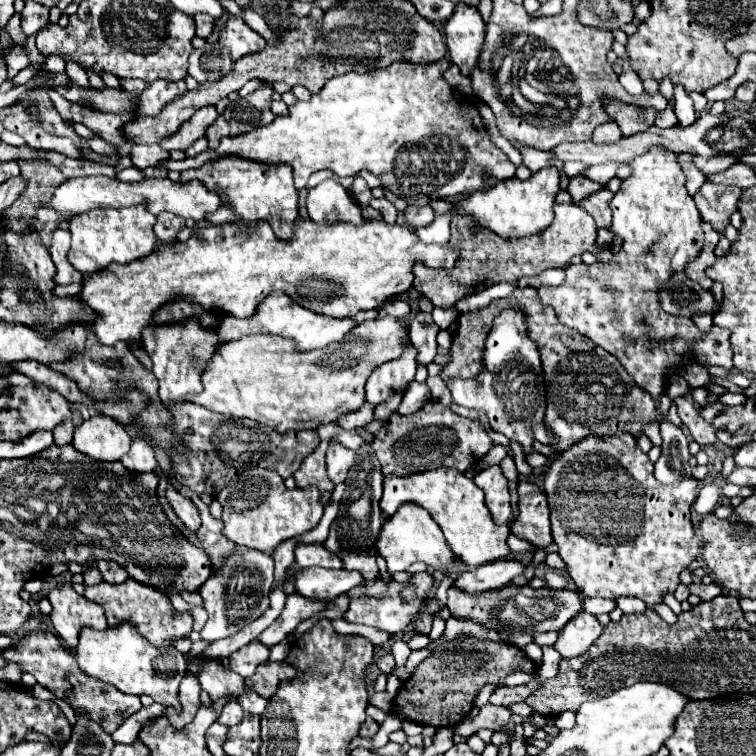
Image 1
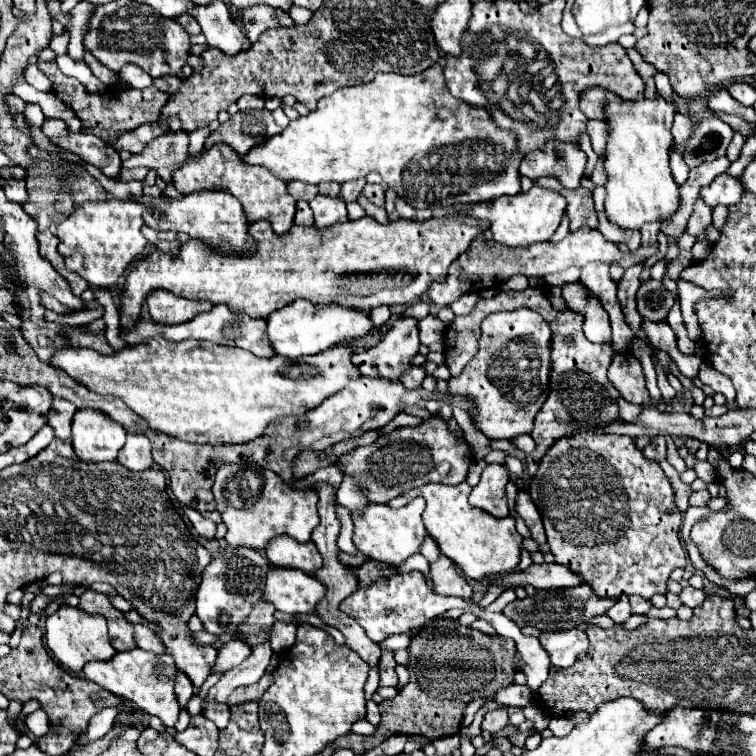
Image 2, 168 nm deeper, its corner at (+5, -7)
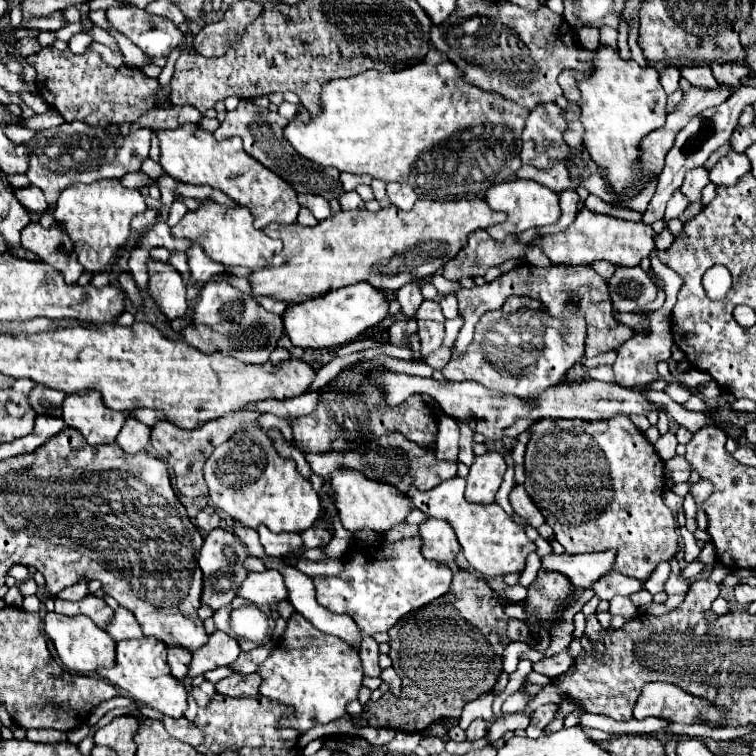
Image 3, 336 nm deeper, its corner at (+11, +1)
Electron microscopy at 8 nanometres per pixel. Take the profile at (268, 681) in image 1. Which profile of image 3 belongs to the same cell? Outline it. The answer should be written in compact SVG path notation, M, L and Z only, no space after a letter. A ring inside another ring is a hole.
M229 675L221 679L219 683L215 683L215 689L217 693L227 695L227 697L257 697L259 685L261 685L259 675L249 675L249 677Z

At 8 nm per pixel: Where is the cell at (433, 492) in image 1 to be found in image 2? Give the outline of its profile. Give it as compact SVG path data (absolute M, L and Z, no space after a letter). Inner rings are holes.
M427 483L423 487L411 489L395 499L391 499L389 507L401 507L413 497L423 497L427 501L427 507L423 511L423 523L427 533L437 541L443 555L449 555L453 563L463 571L463 575L483 581L491 575L505 575L513 571L519 563L519 551L523 537L515 529L515 519L505 517L497 519L485 513L479 507L473 507L467 497L471 493L471 485L459 483L459 485L439 485L439 483Z

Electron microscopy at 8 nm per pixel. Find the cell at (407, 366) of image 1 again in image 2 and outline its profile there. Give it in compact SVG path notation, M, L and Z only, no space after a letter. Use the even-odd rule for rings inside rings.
M399 317L387 335L375 347L355 355L353 363L359 367L363 377L381 377L389 383L397 383L403 371L413 367L411 359L419 353L419 345L417 319Z

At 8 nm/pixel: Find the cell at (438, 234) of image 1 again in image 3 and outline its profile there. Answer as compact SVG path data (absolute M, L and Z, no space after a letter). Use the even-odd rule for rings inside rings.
M515 179L515 181L509 181L509 183L501 183L501 185L495 185L487 191L487 197L485 201L489 203L491 209L495 211L503 211L507 213L507 219L495 227L489 227L489 235L495 239L495 241L501 241L505 239L507 235L517 235L525 229L531 229L531 227L541 227L541 225L551 225L559 219L561 215L561 209L559 209L559 195L535 181L527 181L527 179Z

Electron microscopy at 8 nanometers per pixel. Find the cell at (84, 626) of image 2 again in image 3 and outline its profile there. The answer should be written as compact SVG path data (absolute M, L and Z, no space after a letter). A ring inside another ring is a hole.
M47 613L45 633L51 637L51 641L59 653L59 659L71 673L91 673L91 671L97 671L97 667L113 665L115 641L85 615L67 617L67 615L59 615L59 613Z

